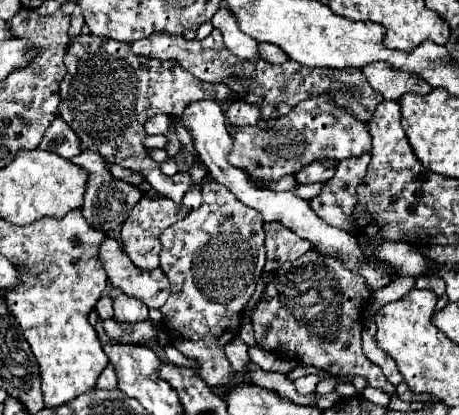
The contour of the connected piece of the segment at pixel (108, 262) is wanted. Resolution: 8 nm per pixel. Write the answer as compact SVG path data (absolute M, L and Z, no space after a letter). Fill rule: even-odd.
M107 238L101 244L99 256L111 284L117 290L141 300L149 308L161 308L169 298L169 280L165 278L163 270L161 268L155 268L151 272L139 270L123 252L117 240Z

